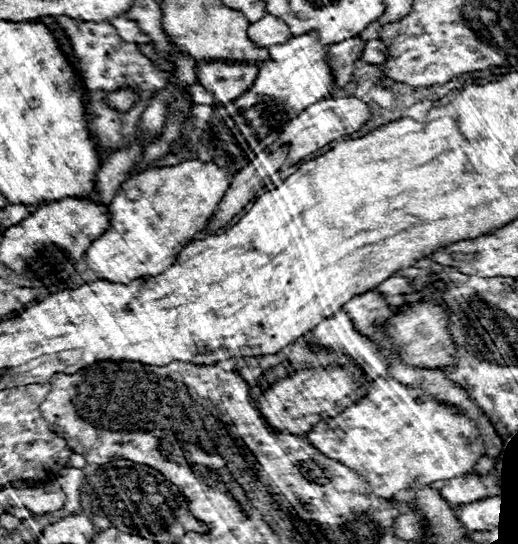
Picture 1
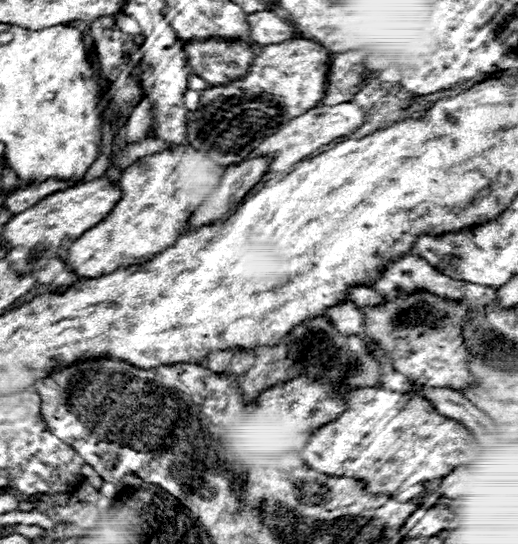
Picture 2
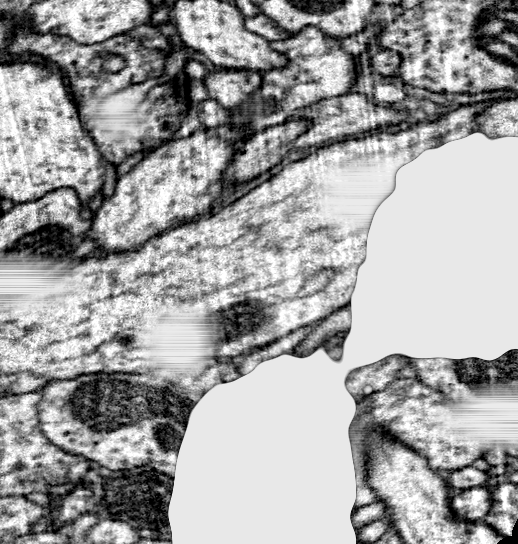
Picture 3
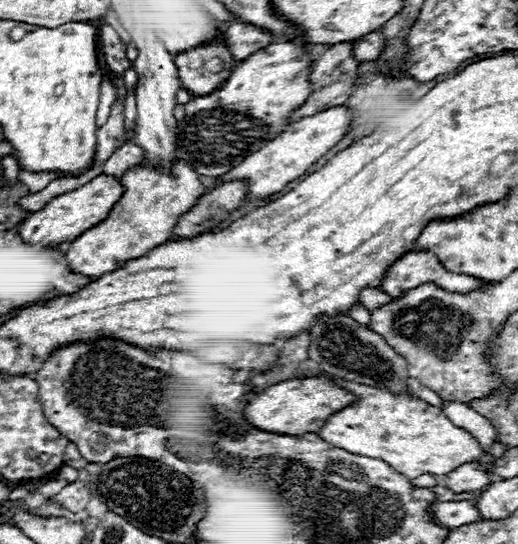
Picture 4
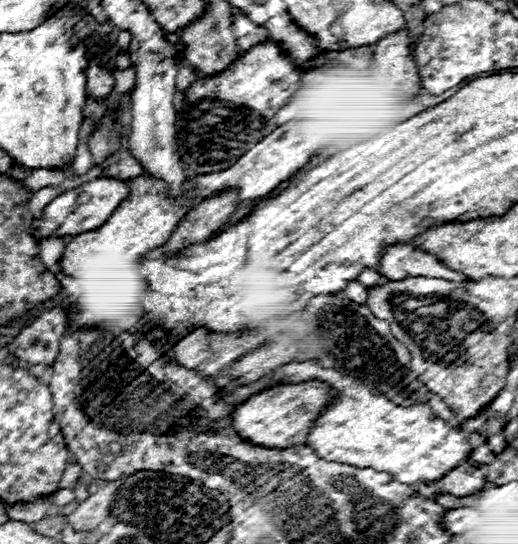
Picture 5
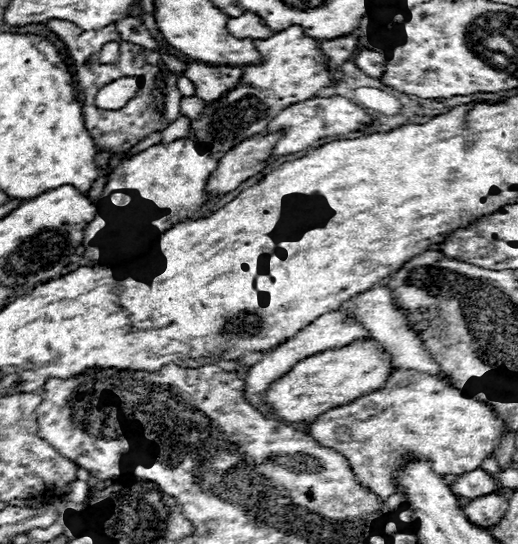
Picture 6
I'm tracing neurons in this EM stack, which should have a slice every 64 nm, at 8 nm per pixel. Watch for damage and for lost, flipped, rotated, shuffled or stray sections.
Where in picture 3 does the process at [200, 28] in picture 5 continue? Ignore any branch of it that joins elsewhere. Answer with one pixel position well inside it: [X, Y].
[232, 89]

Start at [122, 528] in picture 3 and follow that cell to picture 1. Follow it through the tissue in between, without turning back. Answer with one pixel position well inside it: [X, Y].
[80, 530]

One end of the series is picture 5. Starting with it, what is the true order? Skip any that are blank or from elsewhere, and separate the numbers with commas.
5, 4, 2, 1, 6, 3

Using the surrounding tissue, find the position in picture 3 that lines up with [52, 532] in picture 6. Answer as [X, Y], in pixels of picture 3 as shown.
[63, 522]

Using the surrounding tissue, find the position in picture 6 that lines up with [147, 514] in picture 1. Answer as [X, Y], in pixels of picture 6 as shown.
[151, 526]

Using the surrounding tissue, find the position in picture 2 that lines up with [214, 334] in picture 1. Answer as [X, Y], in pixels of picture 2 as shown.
[206, 329]

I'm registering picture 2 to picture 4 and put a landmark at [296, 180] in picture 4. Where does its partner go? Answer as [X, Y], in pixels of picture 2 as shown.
[304, 162]

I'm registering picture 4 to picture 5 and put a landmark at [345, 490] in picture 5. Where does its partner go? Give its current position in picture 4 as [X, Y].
[358, 479]

